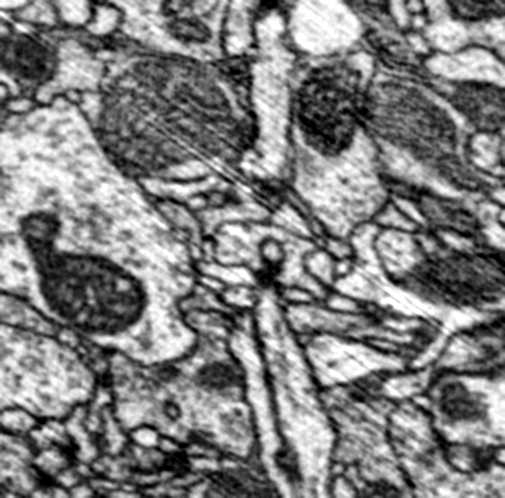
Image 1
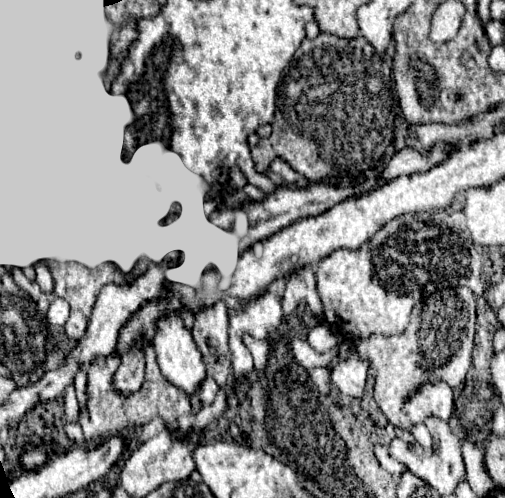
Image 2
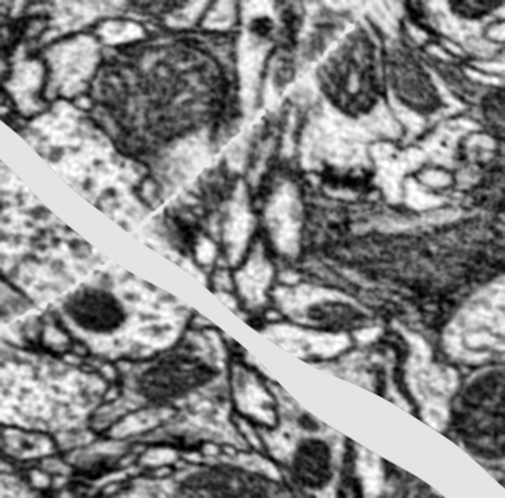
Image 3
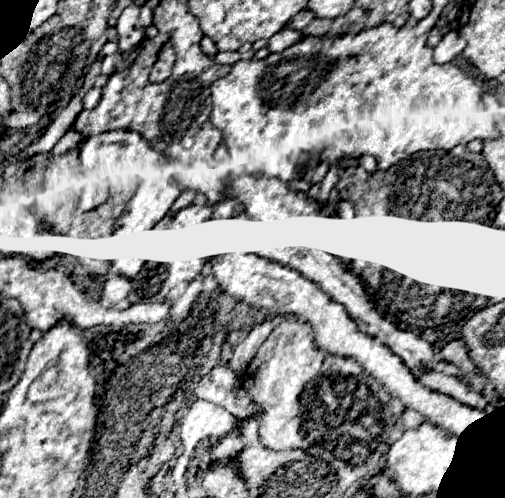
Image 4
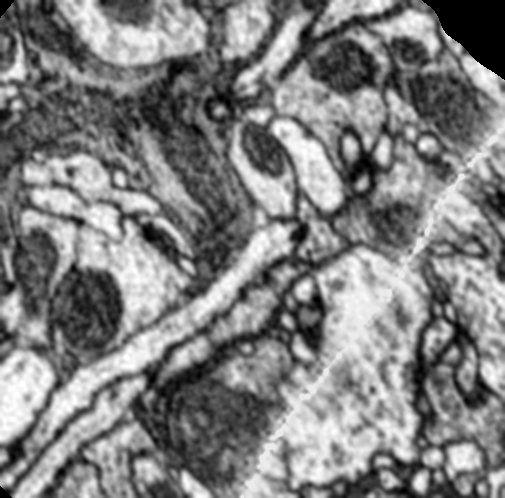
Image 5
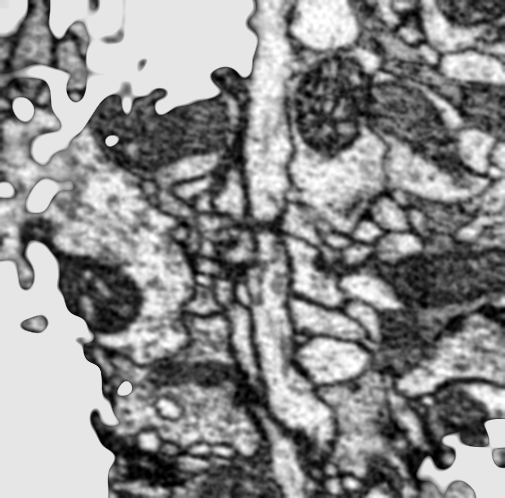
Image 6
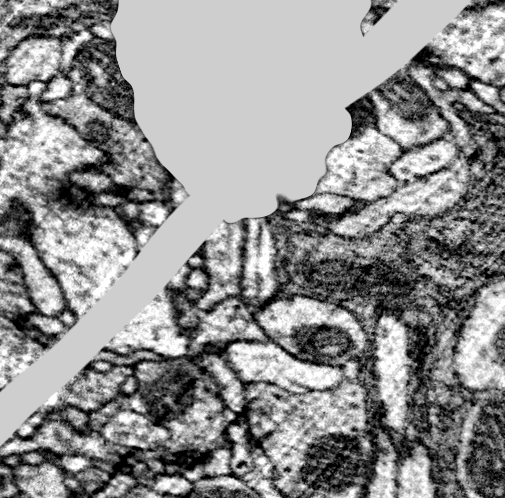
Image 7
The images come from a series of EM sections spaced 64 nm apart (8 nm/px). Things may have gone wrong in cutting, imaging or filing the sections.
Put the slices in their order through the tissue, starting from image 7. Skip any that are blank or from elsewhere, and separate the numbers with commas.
7, 5, 3, 4, 2, 6, 1

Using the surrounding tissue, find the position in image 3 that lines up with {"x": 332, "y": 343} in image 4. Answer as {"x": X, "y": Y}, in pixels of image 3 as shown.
{"x": 305, "y": 114}

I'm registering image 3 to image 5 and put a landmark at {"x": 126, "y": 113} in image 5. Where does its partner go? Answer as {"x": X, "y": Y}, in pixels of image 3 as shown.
{"x": 453, "y": 242}

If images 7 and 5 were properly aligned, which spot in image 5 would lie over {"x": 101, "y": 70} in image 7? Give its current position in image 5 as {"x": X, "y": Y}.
{"x": 227, "y": 463}

